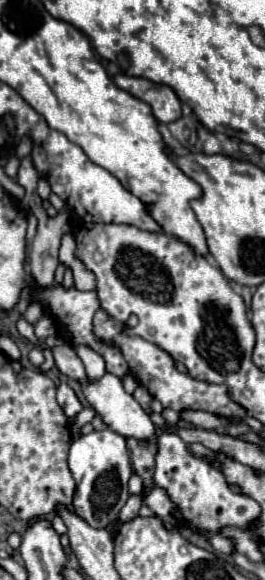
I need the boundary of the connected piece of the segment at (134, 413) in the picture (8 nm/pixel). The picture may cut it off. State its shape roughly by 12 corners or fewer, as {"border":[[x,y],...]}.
{"border":[[117,376],[87,380],[83,394],[125,438],[157,446],[149,414]]}

